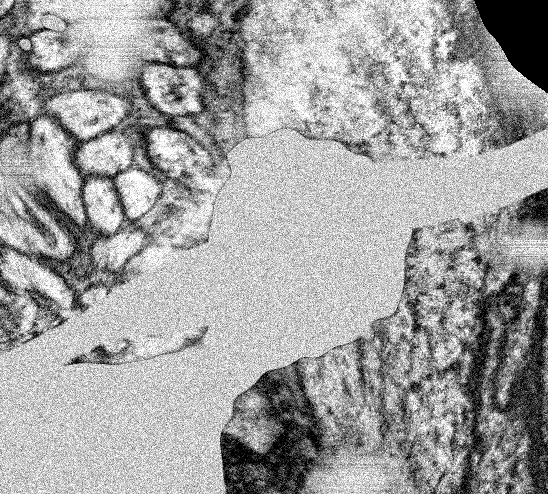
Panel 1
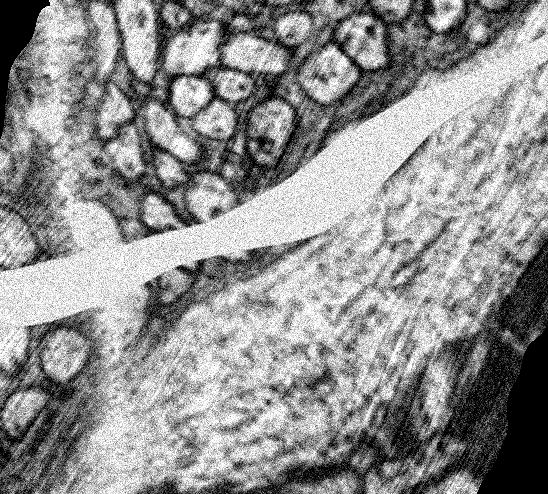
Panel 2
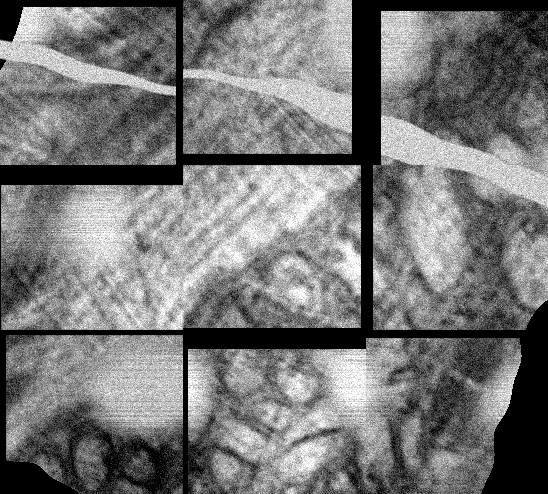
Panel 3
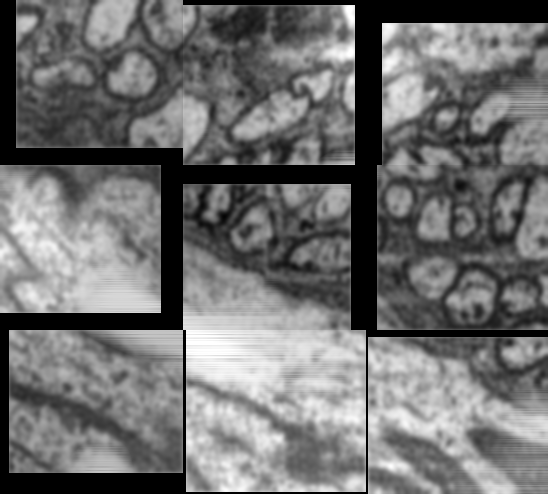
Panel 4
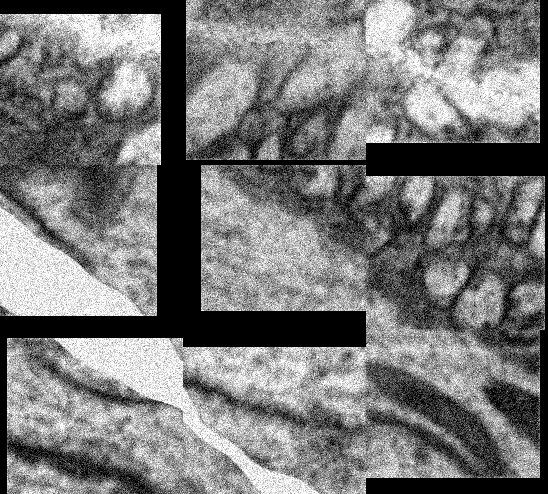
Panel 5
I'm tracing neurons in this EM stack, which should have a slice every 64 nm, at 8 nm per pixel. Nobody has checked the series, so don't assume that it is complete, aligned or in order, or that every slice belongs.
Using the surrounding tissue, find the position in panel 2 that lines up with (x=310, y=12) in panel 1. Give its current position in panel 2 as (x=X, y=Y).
(x=483, y=163)

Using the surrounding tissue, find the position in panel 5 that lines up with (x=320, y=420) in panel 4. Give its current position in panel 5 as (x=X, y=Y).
(x=348, y=420)

